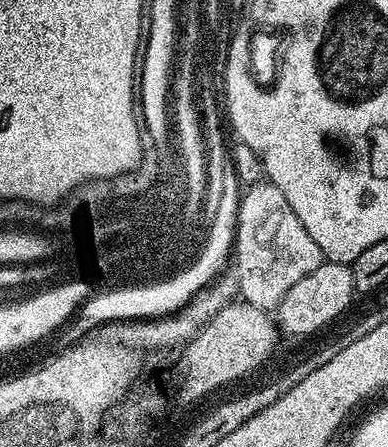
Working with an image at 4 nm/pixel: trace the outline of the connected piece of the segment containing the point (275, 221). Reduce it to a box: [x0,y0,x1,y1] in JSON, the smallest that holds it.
[233,183,324,307]

